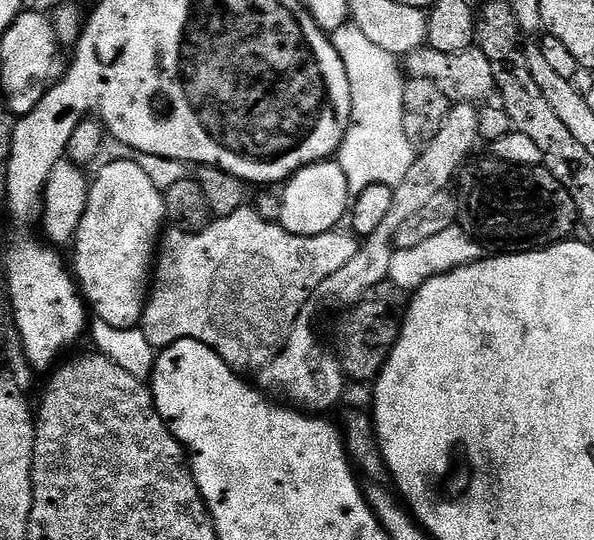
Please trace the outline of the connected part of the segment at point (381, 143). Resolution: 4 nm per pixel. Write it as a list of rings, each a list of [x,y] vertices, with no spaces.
[[[348,22],[341,26],[341,30],[330,33],[330,38],[337,54],[341,54],[341,62],[345,62],[345,74],[349,74],[351,87],[351,125],[337,153],[337,163],[341,170],[345,170],[345,178],[352,194],[358,194],[374,184],[394,188],[402,182],[405,174],[409,174],[409,166],[413,166],[417,155],[416,145],[411,144],[405,134],[403,121],[404,69],[396,56],[389,54],[389,50],[381,50],[381,46],[375,45],[362,30],[357,30],[353,23]]]

